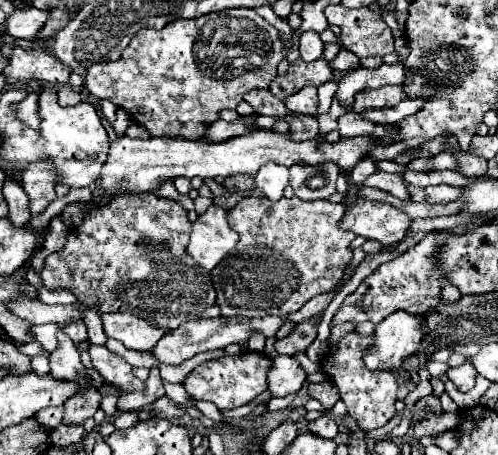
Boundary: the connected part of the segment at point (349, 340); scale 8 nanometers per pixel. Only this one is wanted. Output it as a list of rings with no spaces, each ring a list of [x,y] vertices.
[[[349,332],[347,336],[337,340],[337,346],[329,350],[321,358],[321,370],[327,374],[329,382],[333,382],[339,390],[339,398],[345,402],[347,412],[357,420],[363,430],[383,428],[395,416],[395,400],[397,400],[397,378],[391,370],[369,370],[363,362],[363,354],[373,348],[373,336],[361,336],[357,332]]]

